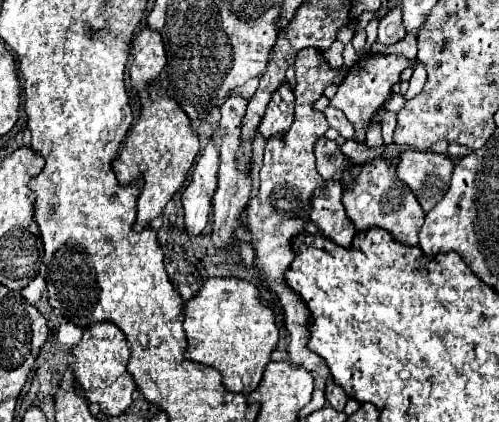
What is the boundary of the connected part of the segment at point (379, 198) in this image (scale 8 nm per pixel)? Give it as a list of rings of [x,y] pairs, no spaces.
[[[374,158],[364,166],[352,168],[350,176],[352,176],[352,186],[348,186],[348,190],[344,192],[342,202],[348,218],[356,226],[356,232],[362,234],[368,228],[384,228],[386,232],[392,234],[394,240],[408,246],[418,246],[418,230],[424,224],[424,210],[418,204],[412,190],[402,180],[398,180],[394,162],[386,158],[380,160]]]

